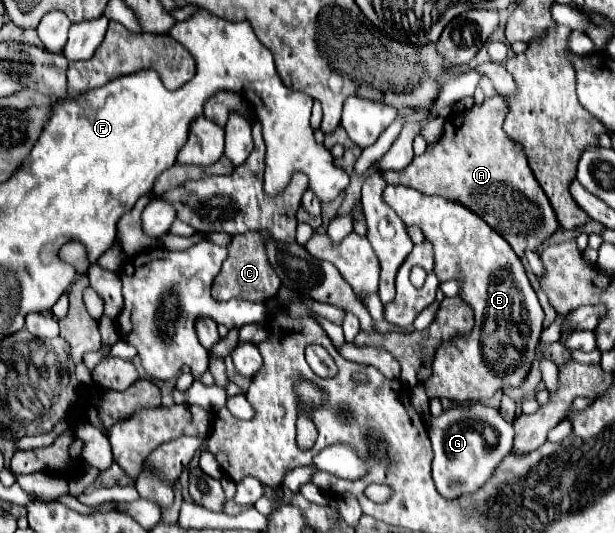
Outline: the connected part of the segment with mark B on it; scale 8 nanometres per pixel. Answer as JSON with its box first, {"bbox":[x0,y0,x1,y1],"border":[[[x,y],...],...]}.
{"bbox":[383,185,543,403],"border":[[[387,185],[383,201],[403,219],[405,225],[417,225],[435,249],[435,275],[439,281],[461,279],[461,299],[475,311],[475,329],[469,335],[455,337],[437,349],[433,375],[425,381],[429,397],[447,397],[459,403],[487,401],[505,385],[519,385],[535,357],[543,329],[543,309],[531,287],[521,259],[511,245],[479,215],[451,199],[423,195],[411,187]]]}

